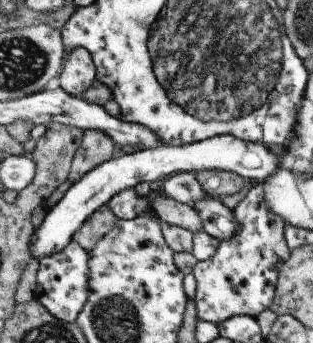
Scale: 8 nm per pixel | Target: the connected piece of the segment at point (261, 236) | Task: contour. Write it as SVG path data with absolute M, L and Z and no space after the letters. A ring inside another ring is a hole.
M263 182L255 183L233 210L239 232L233 238L219 240L217 252L195 264L192 274L196 279L198 320L218 326L233 316L256 318L273 303L280 267L289 259L291 250L285 241L285 220L273 214L263 198Z

